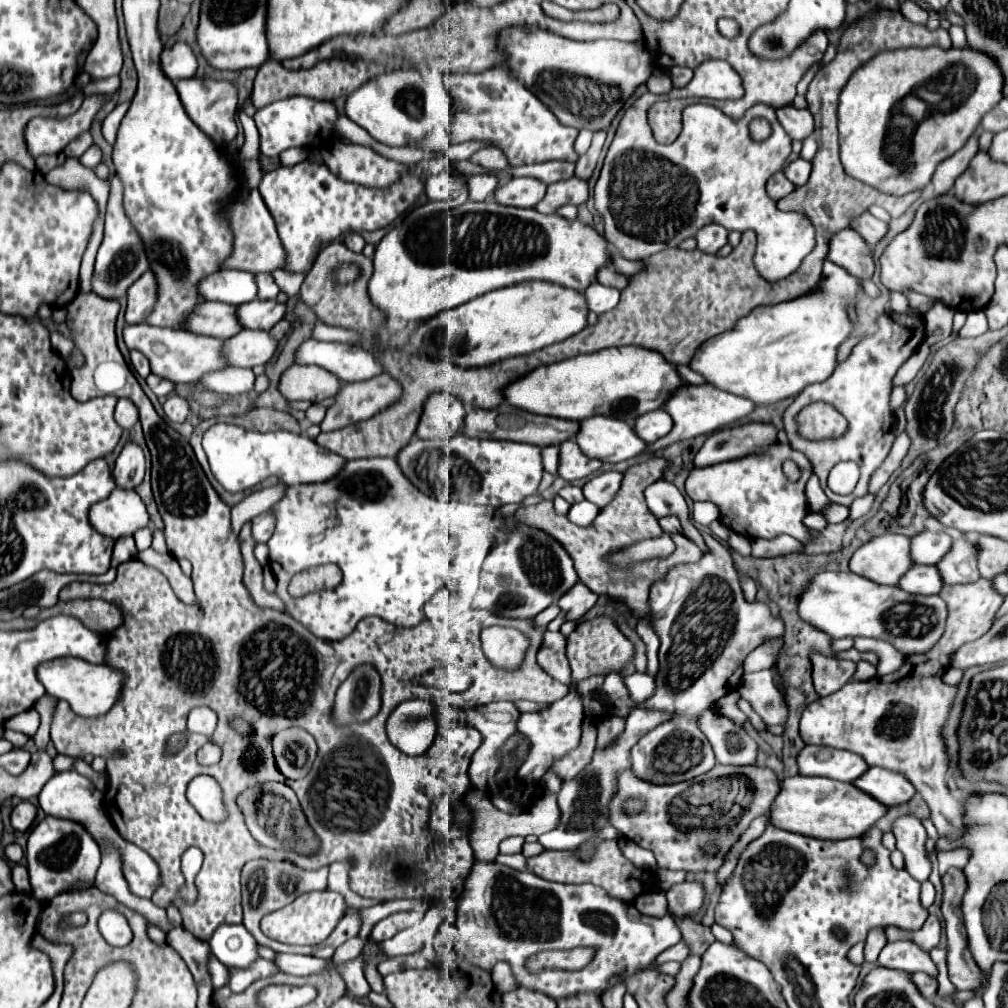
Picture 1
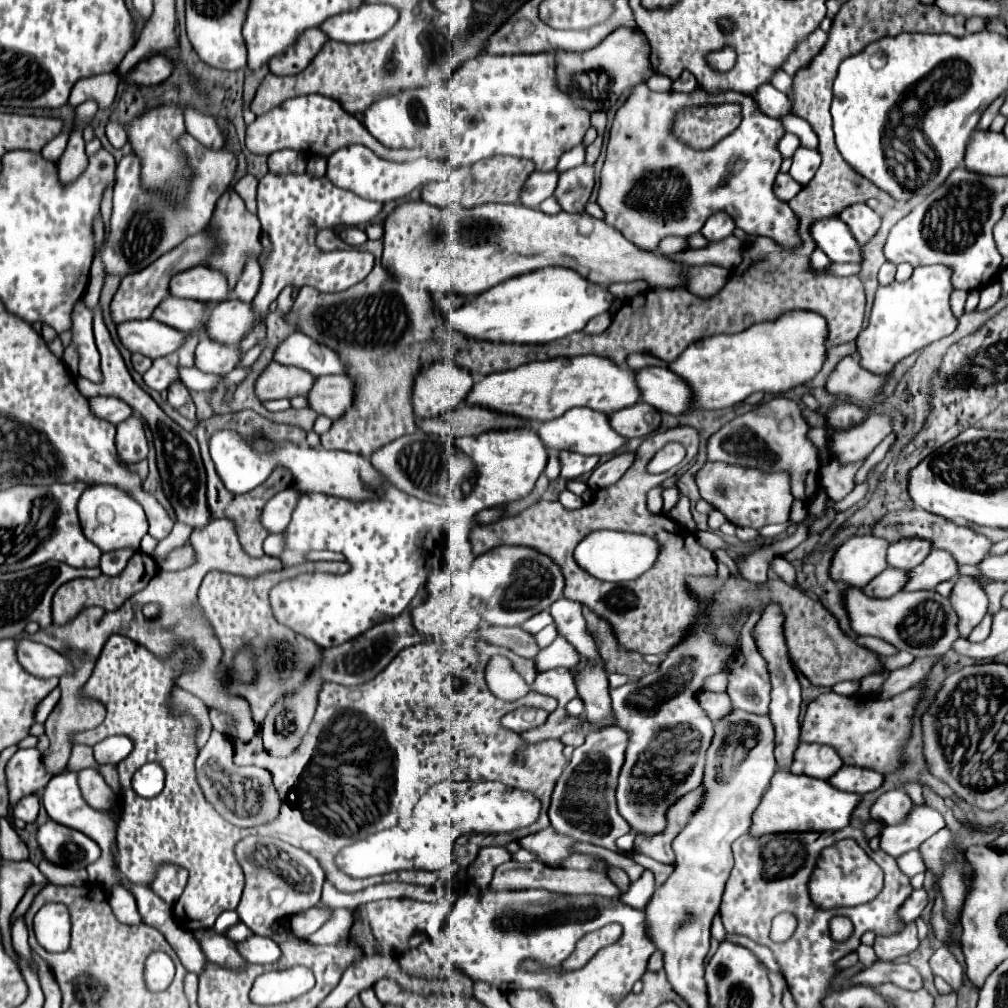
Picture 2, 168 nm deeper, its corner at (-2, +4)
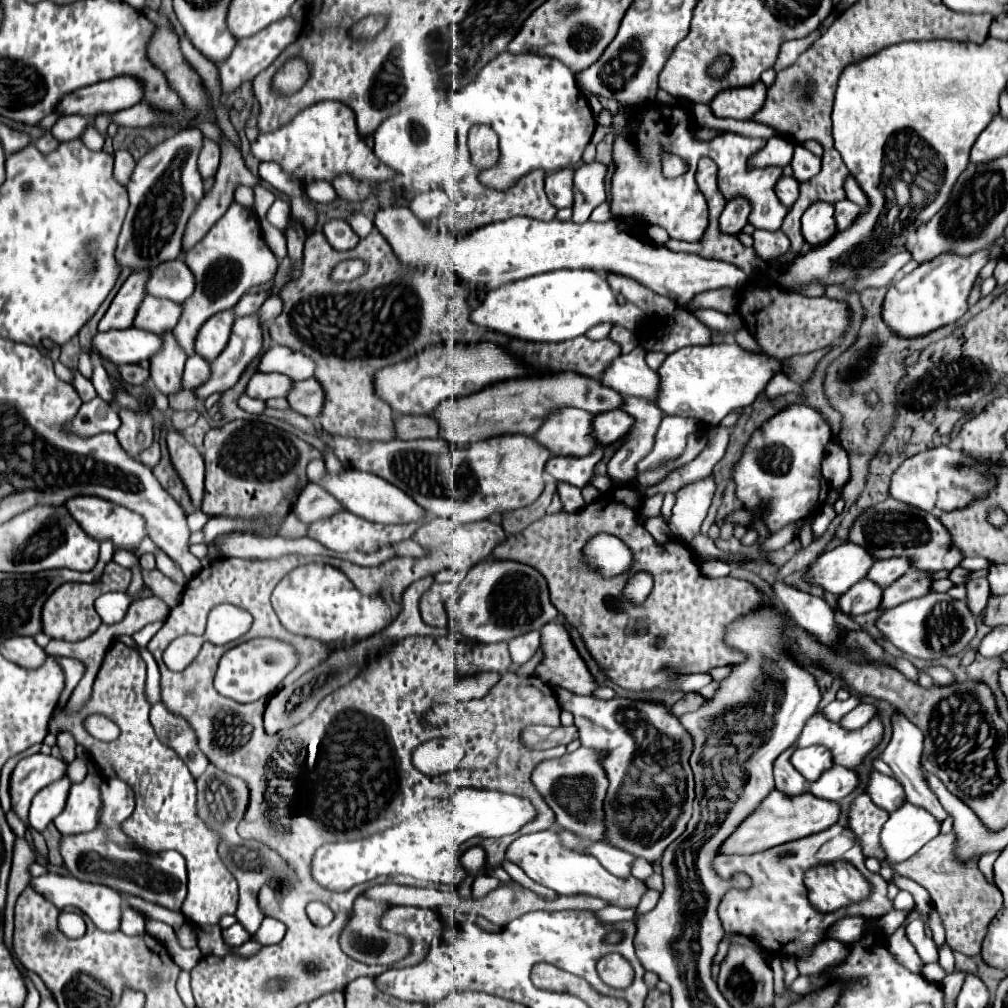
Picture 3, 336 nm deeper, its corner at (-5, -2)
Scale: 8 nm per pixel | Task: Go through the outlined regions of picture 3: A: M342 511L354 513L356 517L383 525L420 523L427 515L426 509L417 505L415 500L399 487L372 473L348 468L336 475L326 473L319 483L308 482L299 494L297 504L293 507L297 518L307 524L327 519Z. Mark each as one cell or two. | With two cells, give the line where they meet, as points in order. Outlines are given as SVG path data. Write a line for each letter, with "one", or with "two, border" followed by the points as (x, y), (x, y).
A: two, border (318, 483), (333, 496), (346, 510)

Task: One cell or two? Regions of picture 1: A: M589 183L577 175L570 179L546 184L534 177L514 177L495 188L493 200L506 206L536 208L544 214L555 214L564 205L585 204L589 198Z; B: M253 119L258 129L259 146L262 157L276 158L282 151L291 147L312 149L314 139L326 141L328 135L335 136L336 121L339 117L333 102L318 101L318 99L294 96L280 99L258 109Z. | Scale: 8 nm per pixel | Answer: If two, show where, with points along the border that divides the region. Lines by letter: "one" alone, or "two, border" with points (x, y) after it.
A: two, border (547, 184), (545, 194), (535, 205), (536, 207)
B: one

